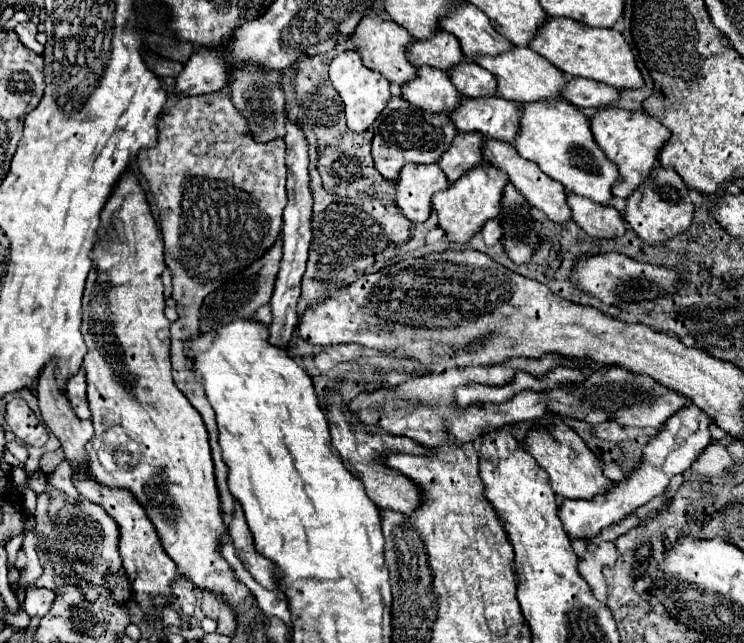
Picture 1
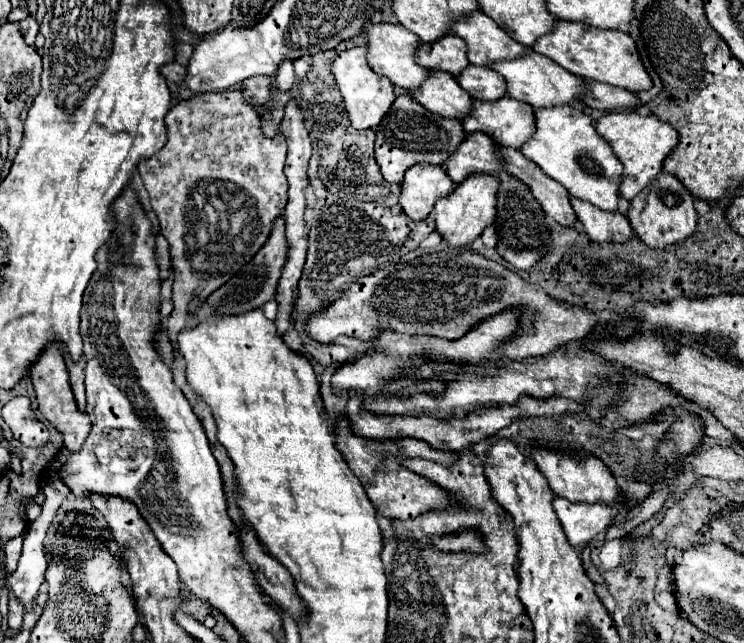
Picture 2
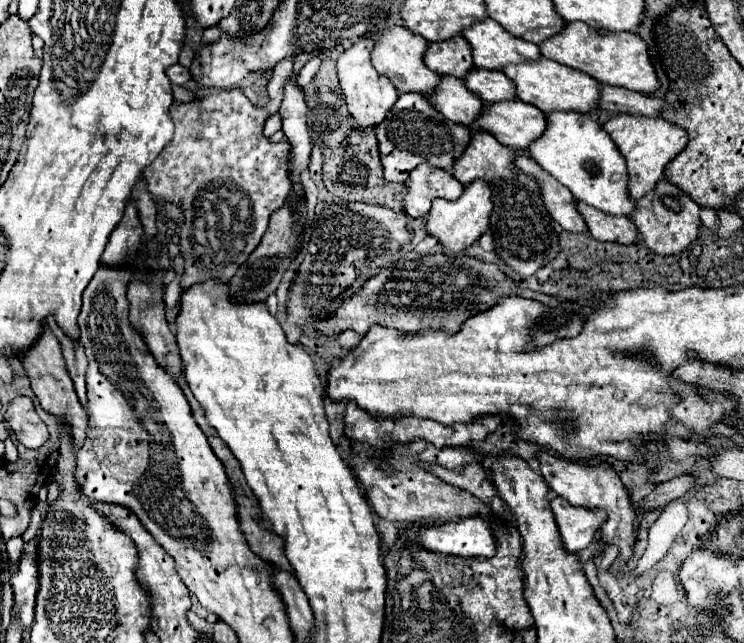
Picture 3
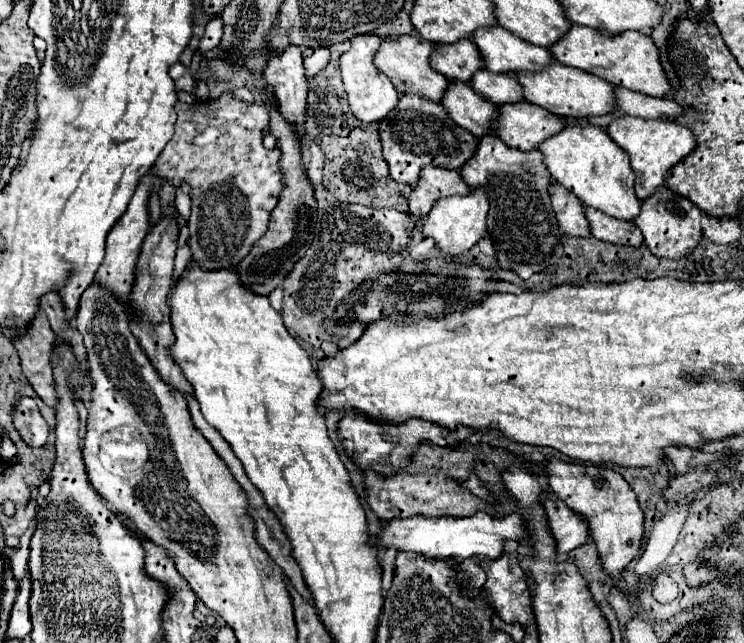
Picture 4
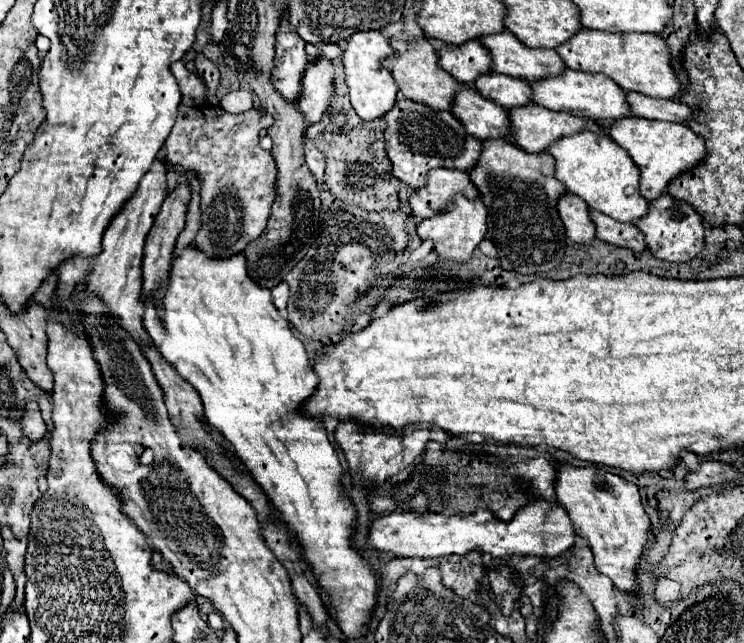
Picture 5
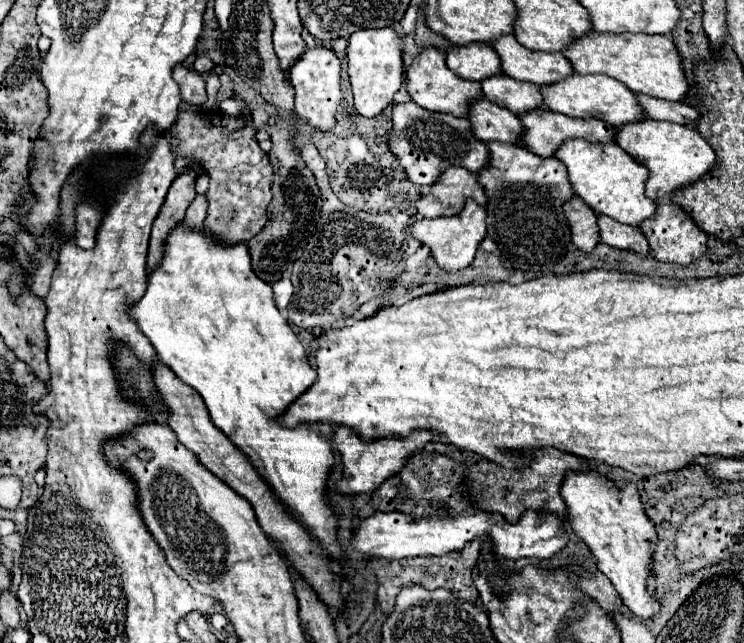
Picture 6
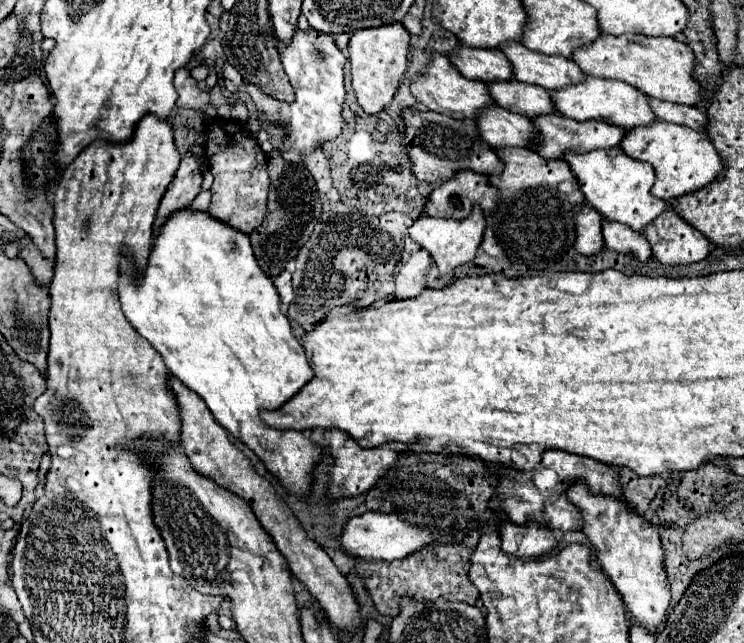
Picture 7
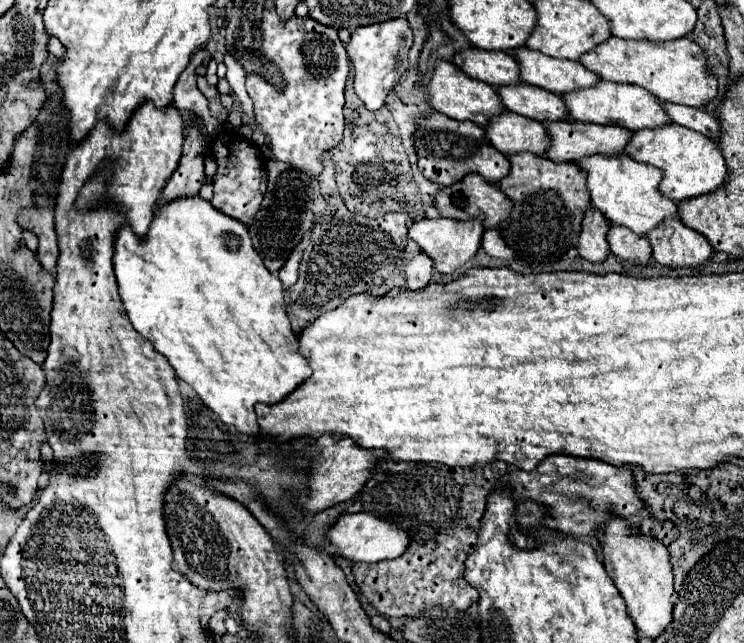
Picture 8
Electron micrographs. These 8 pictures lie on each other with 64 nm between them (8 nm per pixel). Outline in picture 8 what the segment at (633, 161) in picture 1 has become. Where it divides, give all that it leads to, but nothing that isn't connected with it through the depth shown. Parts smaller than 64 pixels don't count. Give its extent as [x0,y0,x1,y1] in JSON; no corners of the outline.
[628,124,728,202]

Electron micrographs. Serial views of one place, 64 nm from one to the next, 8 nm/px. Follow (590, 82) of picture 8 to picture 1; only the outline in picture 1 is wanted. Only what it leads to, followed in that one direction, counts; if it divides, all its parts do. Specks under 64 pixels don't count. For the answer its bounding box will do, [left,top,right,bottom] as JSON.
[440,2,514,62]

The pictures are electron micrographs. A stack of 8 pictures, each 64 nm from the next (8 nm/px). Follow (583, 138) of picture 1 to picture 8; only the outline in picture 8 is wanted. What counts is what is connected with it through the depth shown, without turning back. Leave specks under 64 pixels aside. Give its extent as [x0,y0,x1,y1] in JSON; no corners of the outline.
[576,154,678,236]

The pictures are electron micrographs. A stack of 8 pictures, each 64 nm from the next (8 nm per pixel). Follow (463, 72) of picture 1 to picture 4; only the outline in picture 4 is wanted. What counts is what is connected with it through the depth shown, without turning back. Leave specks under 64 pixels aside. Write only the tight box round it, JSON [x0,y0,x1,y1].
[472,70,524,104]

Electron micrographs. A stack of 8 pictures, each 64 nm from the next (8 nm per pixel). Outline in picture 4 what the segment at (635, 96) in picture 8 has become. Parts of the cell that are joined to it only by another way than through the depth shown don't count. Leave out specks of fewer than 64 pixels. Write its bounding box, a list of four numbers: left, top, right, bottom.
[518,64,616,118]

